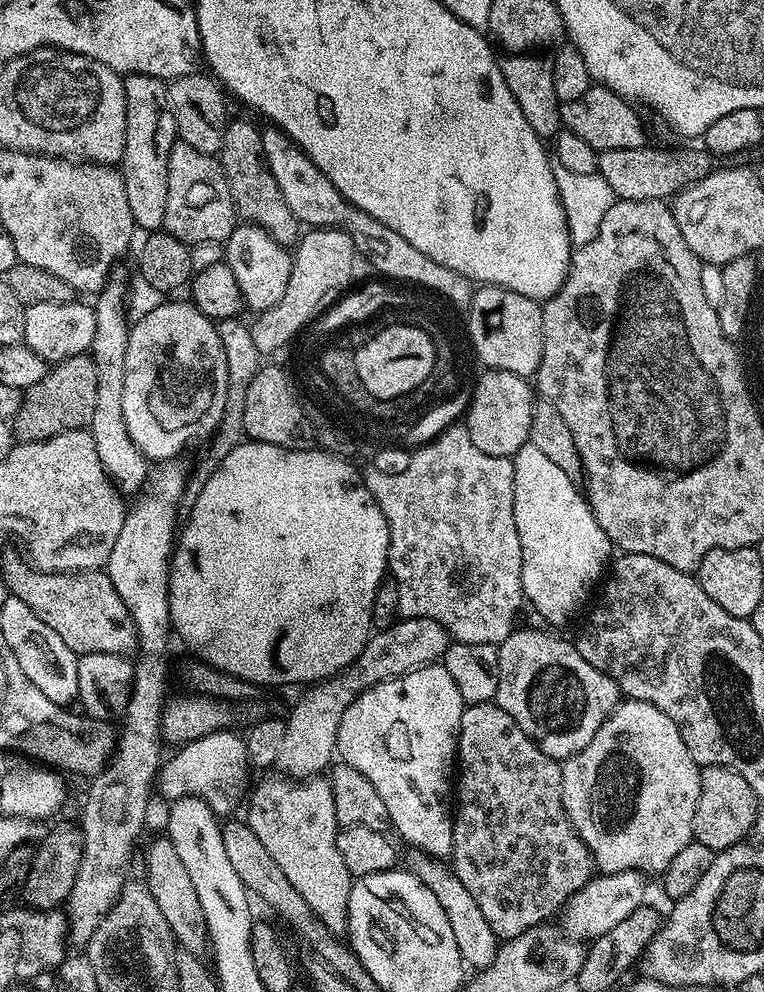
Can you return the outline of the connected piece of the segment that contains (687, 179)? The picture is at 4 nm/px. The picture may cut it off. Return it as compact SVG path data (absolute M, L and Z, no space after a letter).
M652 147L606 150L599 153L596 170L602 178L606 178L617 200L667 201L684 188L703 179L713 169L714 158L707 149L671 151L668 148Z

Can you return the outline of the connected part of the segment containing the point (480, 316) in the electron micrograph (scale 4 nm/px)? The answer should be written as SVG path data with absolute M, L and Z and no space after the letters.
M477 287L469 308L468 338L471 351L476 351L485 369L510 370L510 374L535 377L542 362L541 305L509 288Z

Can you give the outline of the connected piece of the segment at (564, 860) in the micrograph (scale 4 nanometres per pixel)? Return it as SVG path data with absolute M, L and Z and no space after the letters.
M452 642L449 643L448 649L444 651L442 663L446 674L450 674L450 678L454 678L454 683L458 686L458 694L462 694L465 702L488 700L488 702L478 702L476 704L469 703L464 709L462 722L459 724L459 742L457 744L458 771L456 774L456 793L454 796L450 867L456 873L458 882L462 882L462 886L466 886L466 890L470 890L471 896L474 897L474 902L478 902L478 907L481 908L486 922L490 922L490 930L494 930L496 937L501 941L505 941L518 938L518 934L522 934L539 924L551 921L553 919L552 915L555 912L557 915L564 905L567 904L570 897L578 890L582 890L582 886L586 886L588 880L592 879L594 865L586 842L582 842L582 838L574 830L574 826L564 809L564 803L562 802L562 774L560 773L561 763L553 759L552 756L546 755L518 726L514 718L510 717L510 714L507 714L493 702L498 690L499 653L500 649L495 644L458 644Z

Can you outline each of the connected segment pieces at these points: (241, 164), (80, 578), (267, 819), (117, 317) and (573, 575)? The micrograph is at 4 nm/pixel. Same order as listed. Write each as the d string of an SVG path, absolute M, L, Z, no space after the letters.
M233 119L224 131L218 159L230 186L230 198L236 207L237 217L241 221L256 224L279 244L295 245L302 235L302 225L290 206L286 206L286 198L282 198L282 190L278 190L274 174L270 174L270 166L264 157L261 129L256 129L248 120Z
M8 552L4 556L4 576L2 583L8 587L11 595L22 598L66 646L75 652L77 657L86 654L118 654L119 656L128 656L135 653L138 648L136 639L136 627L130 618L130 610L126 610L126 605L122 603L122 598L118 598L118 590L114 590L114 582L110 582L107 571L93 570L90 572L40 572L32 567L27 559L15 556Z
M275 775L251 789L246 800L246 823L258 834L258 842L266 846L270 858L278 862L290 886L302 894L306 906L314 910L322 926L336 937L343 937L348 931L348 902L354 877L346 870L342 854L338 854L332 781L323 775L310 776L307 780Z
M113 275L94 300L94 342L90 355L98 370L98 399L94 402L94 418L90 431L94 447L106 474L125 497L132 498L143 489L150 471L149 461L134 446L134 440L126 430L126 414L122 414L122 390L124 389L124 363L128 345L130 319L124 313L124 280Z
M531 442L517 450L514 459L514 526L518 526L518 538L522 546L522 590L524 599L545 620L543 623L564 624L584 604L584 599L601 583L614 545L608 541L602 526L594 518L583 491L577 481L566 478L562 469L554 466L538 446Z

